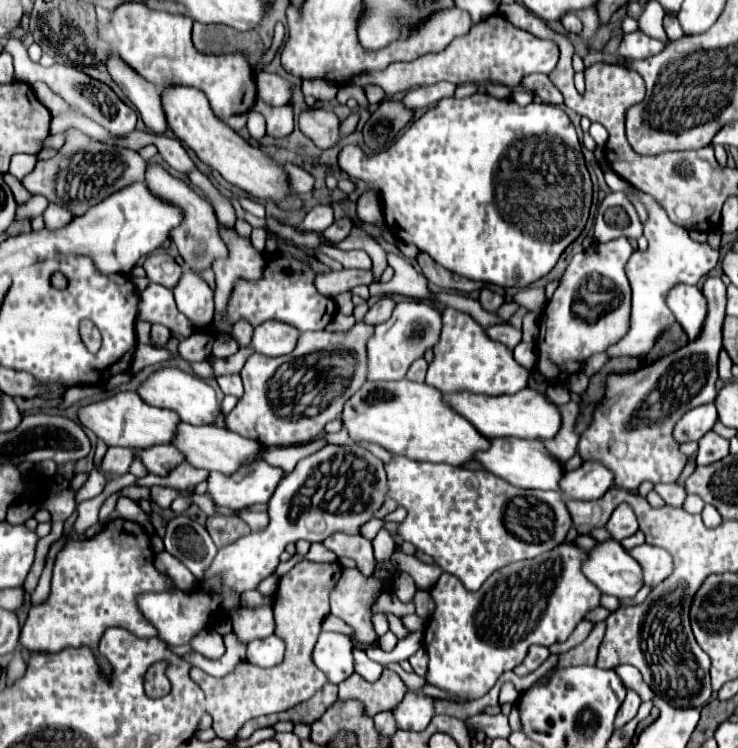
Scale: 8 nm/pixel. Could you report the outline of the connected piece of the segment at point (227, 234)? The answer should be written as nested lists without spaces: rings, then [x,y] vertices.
[[[219,224],[219,236],[225,242],[229,254],[223,260],[213,260],[213,272],[215,272],[215,310],[217,314],[225,310],[225,304],[229,300],[229,292],[233,290],[233,282],[237,278],[249,278],[257,280],[263,274],[265,258],[261,252],[257,252],[249,238],[243,238],[235,232],[235,228],[225,228]]]

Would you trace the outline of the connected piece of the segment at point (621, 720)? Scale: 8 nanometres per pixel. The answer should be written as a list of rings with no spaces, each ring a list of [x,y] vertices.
[[[627,690],[627,698],[625,698],[625,702],[621,704],[621,708],[619,708],[619,712],[617,712],[617,718],[615,718],[613,726],[615,726],[615,728],[625,726],[625,724],[627,724],[627,722],[637,714],[639,704],[641,704],[639,696],[637,696],[633,690]]]

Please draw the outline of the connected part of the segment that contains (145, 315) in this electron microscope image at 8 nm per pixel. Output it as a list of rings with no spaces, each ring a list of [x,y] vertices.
[[[149,284],[139,294],[139,308],[137,308],[137,320],[149,322],[149,324],[165,324],[173,336],[177,338],[189,338],[195,330],[201,334],[211,334],[211,328],[215,326],[215,320],[205,328],[195,328],[175,306],[173,294],[169,288],[161,284]]]

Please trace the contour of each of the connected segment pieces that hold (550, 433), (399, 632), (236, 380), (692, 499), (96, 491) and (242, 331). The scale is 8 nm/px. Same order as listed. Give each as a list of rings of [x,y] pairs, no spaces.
[[[523,388],[513,396],[485,396],[473,392],[449,392],[443,394],[443,402],[465,416],[483,436],[487,438],[553,438],[561,426],[561,416],[553,404],[547,402],[543,394],[533,388]]]
[[[387,614],[389,616],[389,626],[391,626],[391,632],[399,638],[399,640],[403,640],[403,638],[407,638],[411,632],[403,626],[403,622],[397,618],[397,616],[393,616],[393,614]]]
[[[239,374],[219,376],[217,382],[219,382],[219,388],[223,390],[223,394],[231,394],[235,398],[241,398],[243,396],[243,384],[241,384],[241,376]]]
[[[687,496],[683,502],[683,510],[689,510],[691,514],[699,514],[703,510],[705,502],[699,496]]]
[[[95,467],[89,474],[86,483],[76,493],[76,504],[99,495],[106,485],[106,479]]]
[[[243,320],[237,322],[231,330],[231,336],[237,340],[239,346],[249,346],[251,344],[251,336],[253,336],[253,326],[245,324]]]

